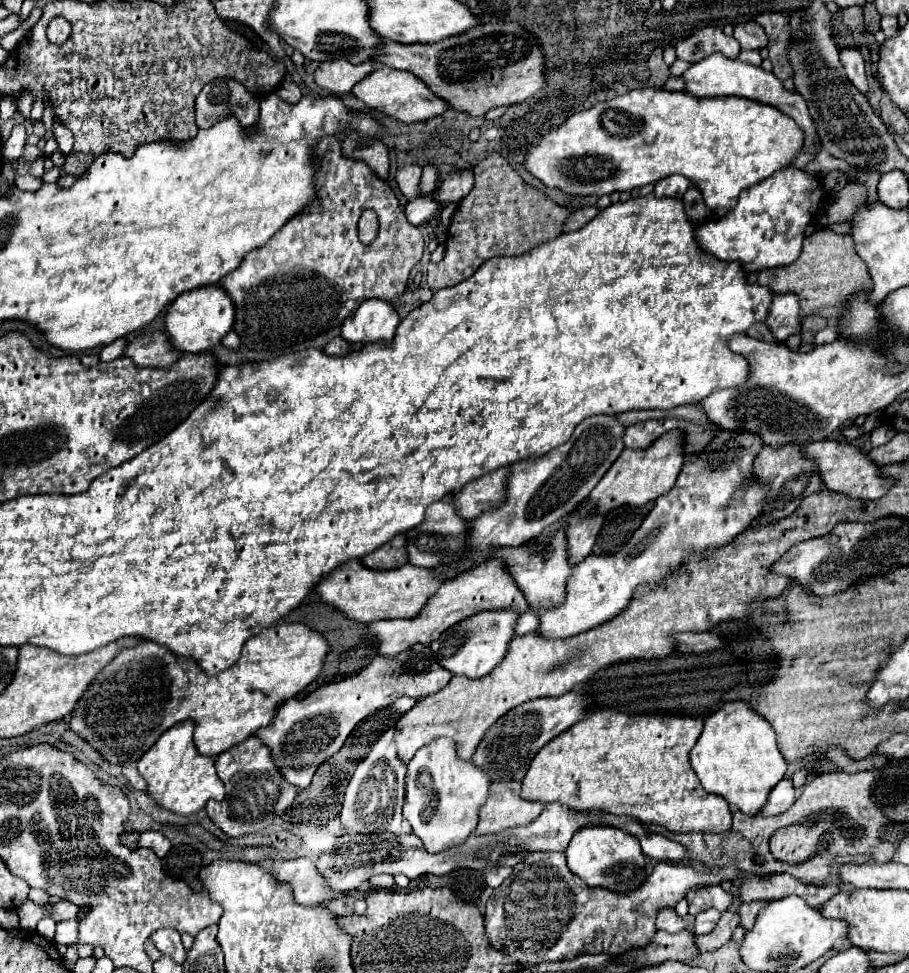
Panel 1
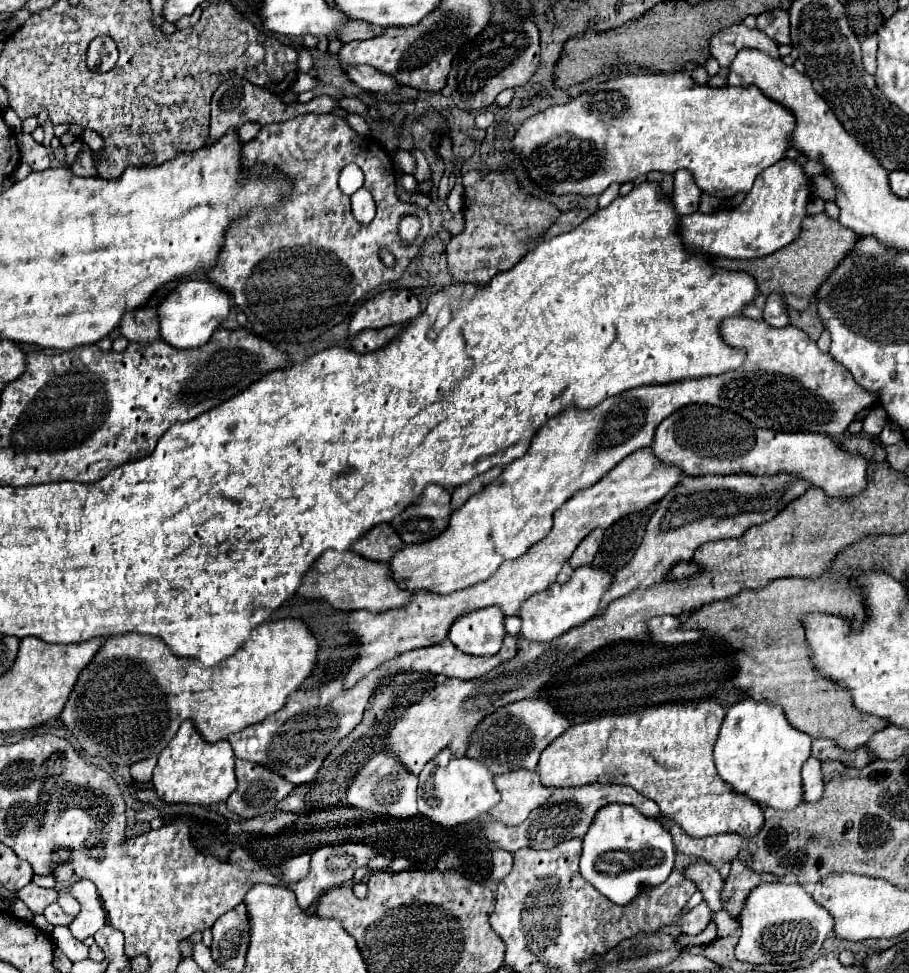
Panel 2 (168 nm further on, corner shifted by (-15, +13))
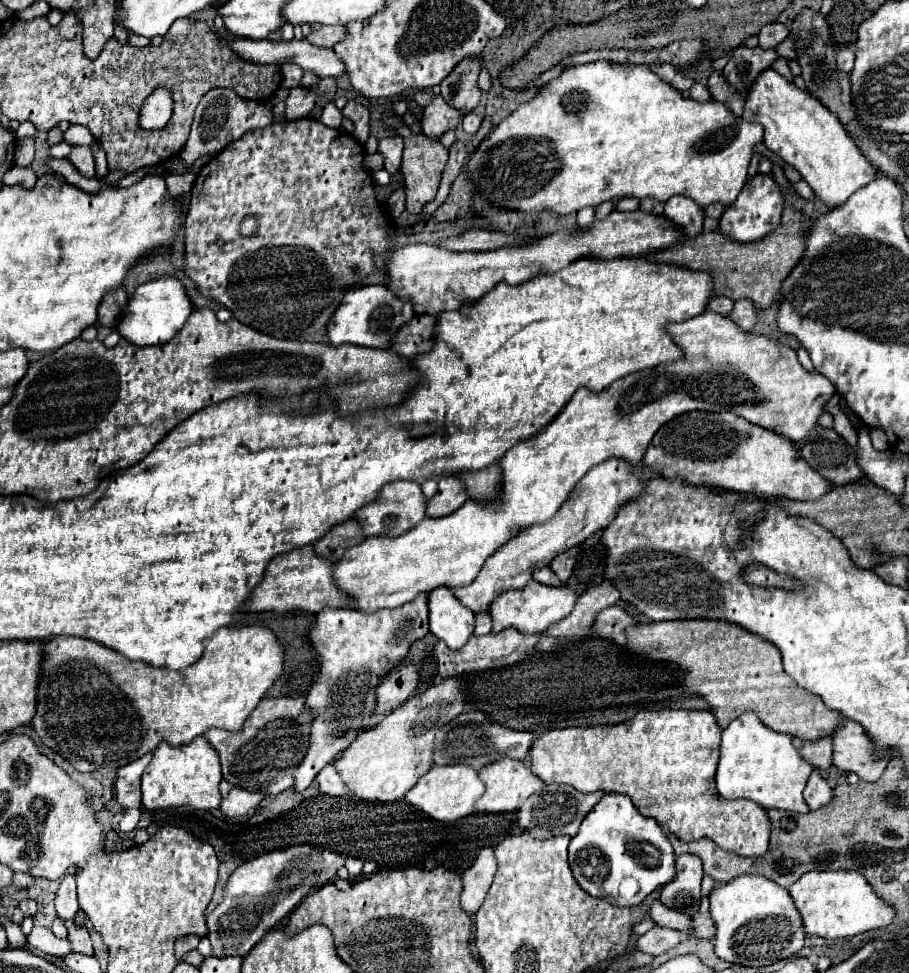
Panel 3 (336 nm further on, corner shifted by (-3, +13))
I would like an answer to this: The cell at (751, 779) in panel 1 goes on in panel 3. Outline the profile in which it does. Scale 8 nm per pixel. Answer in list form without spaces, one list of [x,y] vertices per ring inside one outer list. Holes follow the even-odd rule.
[[[744,712],[726,730],[722,730],[720,762],[716,772],[718,794],[726,800],[746,798],[754,800],[766,810],[792,810],[810,812],[802,790],[814,766],[806,762],[792,746],[792,736],[766,728],[754,712]]]

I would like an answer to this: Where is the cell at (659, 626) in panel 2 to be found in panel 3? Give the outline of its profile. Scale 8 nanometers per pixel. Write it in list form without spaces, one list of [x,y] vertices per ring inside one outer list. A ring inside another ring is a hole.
[[[610,606],[610,608],[604,608],[596,620],[594,620],[594,626],[592,626],[592,632],[600,638],[606,638],[606,640],[612,640],[616,644],[624,644],[626,642],[626,634],[624,630],[628,626],[636,624],[636,620],[632,616],[628,616],[622,608],[618,606]]]

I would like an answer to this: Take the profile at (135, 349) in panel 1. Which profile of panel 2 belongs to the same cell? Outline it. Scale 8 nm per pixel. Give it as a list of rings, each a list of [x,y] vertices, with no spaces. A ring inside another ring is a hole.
[[[148,308],[134,310],[122,318],[120,332],[130,342],[140,342],[140,344],[156,342],[156,340],[160,340],[158,314],[154,310],[150,312]]]

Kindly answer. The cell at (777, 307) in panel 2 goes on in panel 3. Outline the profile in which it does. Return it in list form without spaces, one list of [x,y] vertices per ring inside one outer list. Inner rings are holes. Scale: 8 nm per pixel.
[[[736,300],[732,312],[728,314],[728,318],[742,330],[750,330],[756,322],[756,308],[750,300]]]

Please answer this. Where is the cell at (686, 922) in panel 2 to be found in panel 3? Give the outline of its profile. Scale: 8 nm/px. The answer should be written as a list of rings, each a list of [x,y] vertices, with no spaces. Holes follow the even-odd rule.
[[[654,926],[648,934],[644,934],[644,936],[638,938],[636,948],[642,950],[642,952],[646,952],[646,954],[650,954],[650,956],[660,956],[666,950],[678,946],[680,940],[682,940],[682,936],[680,936],[678,930]]]

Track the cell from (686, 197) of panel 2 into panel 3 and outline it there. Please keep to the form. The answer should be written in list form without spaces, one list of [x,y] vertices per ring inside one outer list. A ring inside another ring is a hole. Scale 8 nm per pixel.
[[[672,196],[666,202],[664,214],[670,222],[676,222],[682,230],[688,230],[688,238],[694,238],[702,232],[704,210],[686,196]]]

